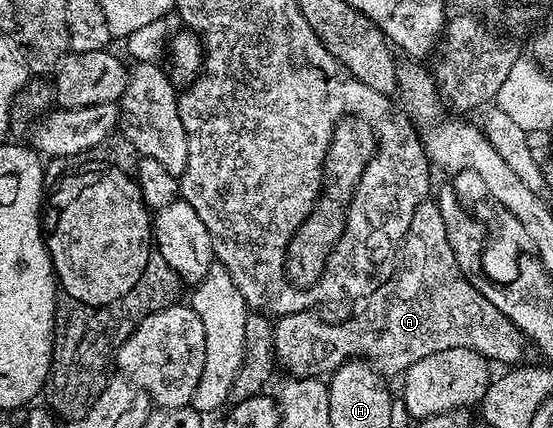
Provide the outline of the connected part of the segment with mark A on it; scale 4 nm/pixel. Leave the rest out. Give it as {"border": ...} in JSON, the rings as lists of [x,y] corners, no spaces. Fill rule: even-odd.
{"border":[[[425,202],[414,210],[414,218],[410,218],[408,232],[398,253],[395,272],[378,290],[374,290],[363,301],[361,312],[353,314],[349,320],[341,324],[331,324],[328,320],[316,316],[315,311],[295,312],[289,316],[281,316],[274,324],[274,350],[276,363],[288,371],[292,378],[301,376],[327,377],[349,360],[363,358],[381,373],[397,372],[403,374],[414,362],[418,362],[436,351],[448,350],[450,347],[466,347],[488,358],[500,366],[516,366],[525,359],[524,344],[526,337],[515,324],[481,294],[475,283],[467,280],[458,270],[458,262],[454,258],[454,250],[450,250],[450,238],[446,238],[446,222],[440,213],[440,205],[436,202]]]}

